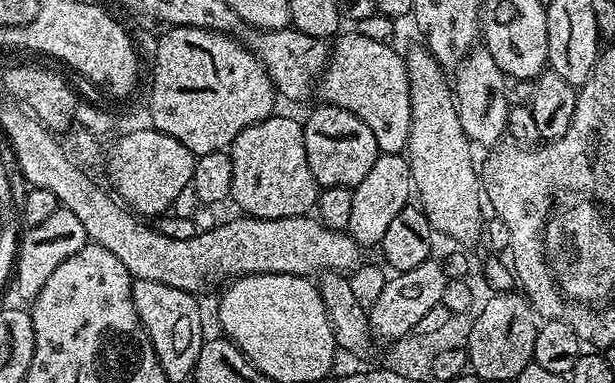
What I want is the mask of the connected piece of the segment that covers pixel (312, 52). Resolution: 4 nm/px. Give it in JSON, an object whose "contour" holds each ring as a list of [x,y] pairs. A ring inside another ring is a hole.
{"contour":[[[293,27],[284,29],[245,30],[244,44],[254,58],[264,66],[274,81],[274,88],[290,101],[298,101],[310,93],[310,88],[319,84],[322,73],[330,60],[331,46],[321,37],[304,35],[304,31]]]}

